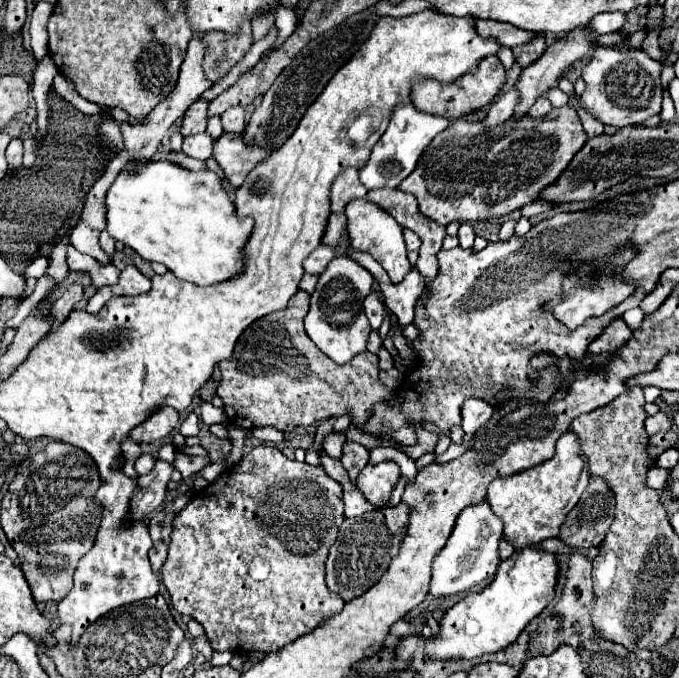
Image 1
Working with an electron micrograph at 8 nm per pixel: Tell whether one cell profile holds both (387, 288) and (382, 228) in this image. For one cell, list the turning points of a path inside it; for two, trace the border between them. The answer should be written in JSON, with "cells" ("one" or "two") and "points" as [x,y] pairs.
{"cells":"two","points":[[365,253],[368,253],[374,260],[377,260],[377,263],[380,263],[380,266],[388,273],[389,279],[394,284],[399,284],[406,276]]}

